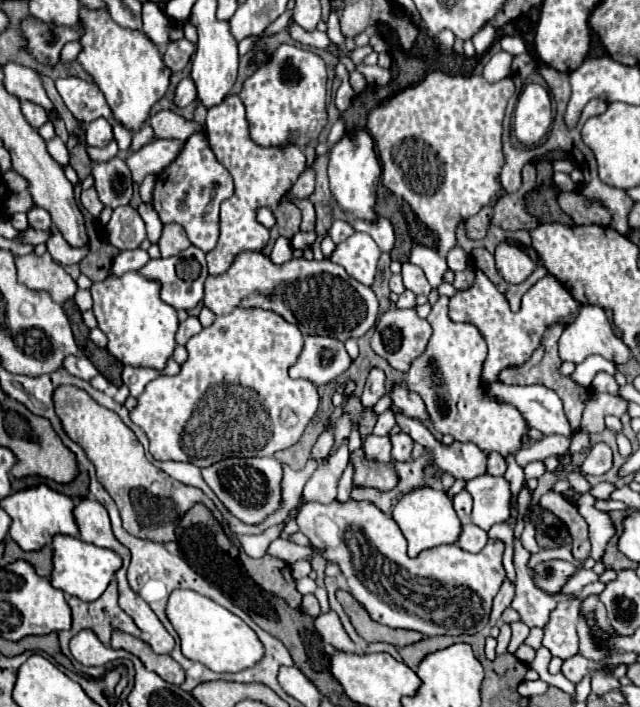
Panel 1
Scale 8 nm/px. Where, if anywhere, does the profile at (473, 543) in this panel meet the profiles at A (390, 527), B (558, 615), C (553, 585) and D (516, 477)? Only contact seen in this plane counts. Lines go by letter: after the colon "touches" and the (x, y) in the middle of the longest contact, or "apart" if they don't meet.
A: touches (471, 551)
B: apart
C: apart
D: apart

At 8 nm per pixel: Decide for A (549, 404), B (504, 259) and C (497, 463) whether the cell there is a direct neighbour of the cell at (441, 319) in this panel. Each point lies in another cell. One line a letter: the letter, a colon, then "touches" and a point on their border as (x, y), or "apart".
A: touches (503, 403)
B: apart
C: touches (498, 453)

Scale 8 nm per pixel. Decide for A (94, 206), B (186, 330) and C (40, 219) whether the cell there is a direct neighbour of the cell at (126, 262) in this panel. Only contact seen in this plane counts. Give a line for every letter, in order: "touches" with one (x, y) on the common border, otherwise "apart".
A: apart
B: apart
C: apart

